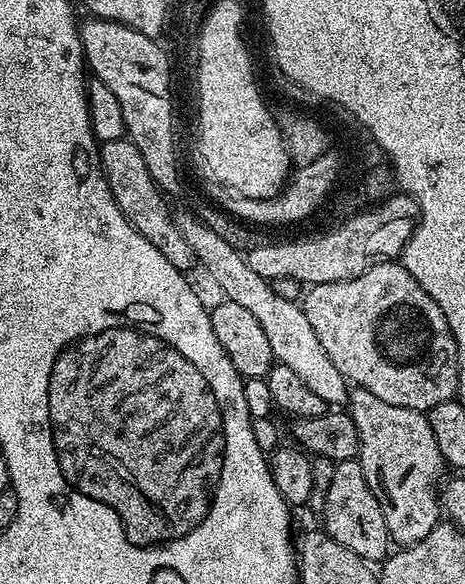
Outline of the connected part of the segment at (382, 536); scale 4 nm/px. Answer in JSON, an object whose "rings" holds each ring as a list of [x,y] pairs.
{"rings":[[[359,460],[337,461],[335,466],[322,512],[323,532],[342,543],[346,551],[354,551],[354,555],[358,555],[366,563],[383,562],[390,553],[390,538],[386,527],[386,515],[382,515],[381,498],[374,491],[370,491],[370,483],[366,483],[366,475],[362,475]]]}

